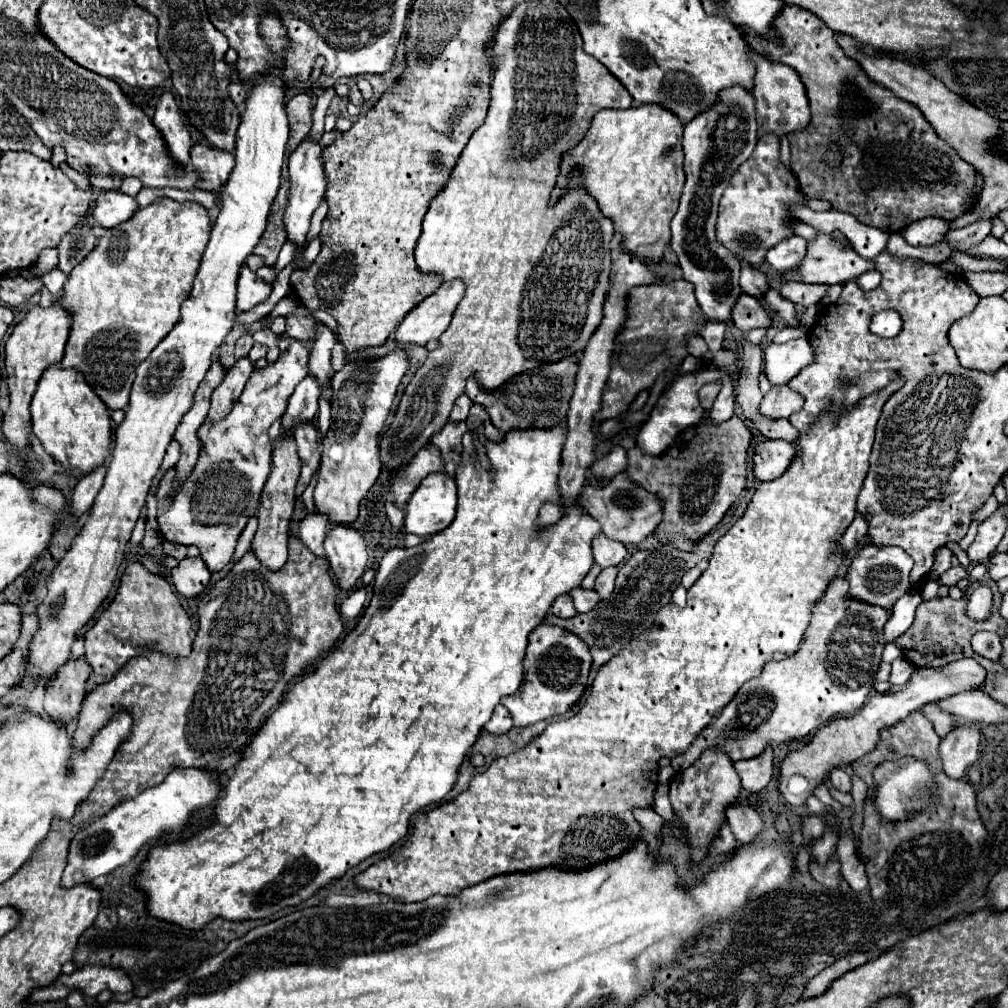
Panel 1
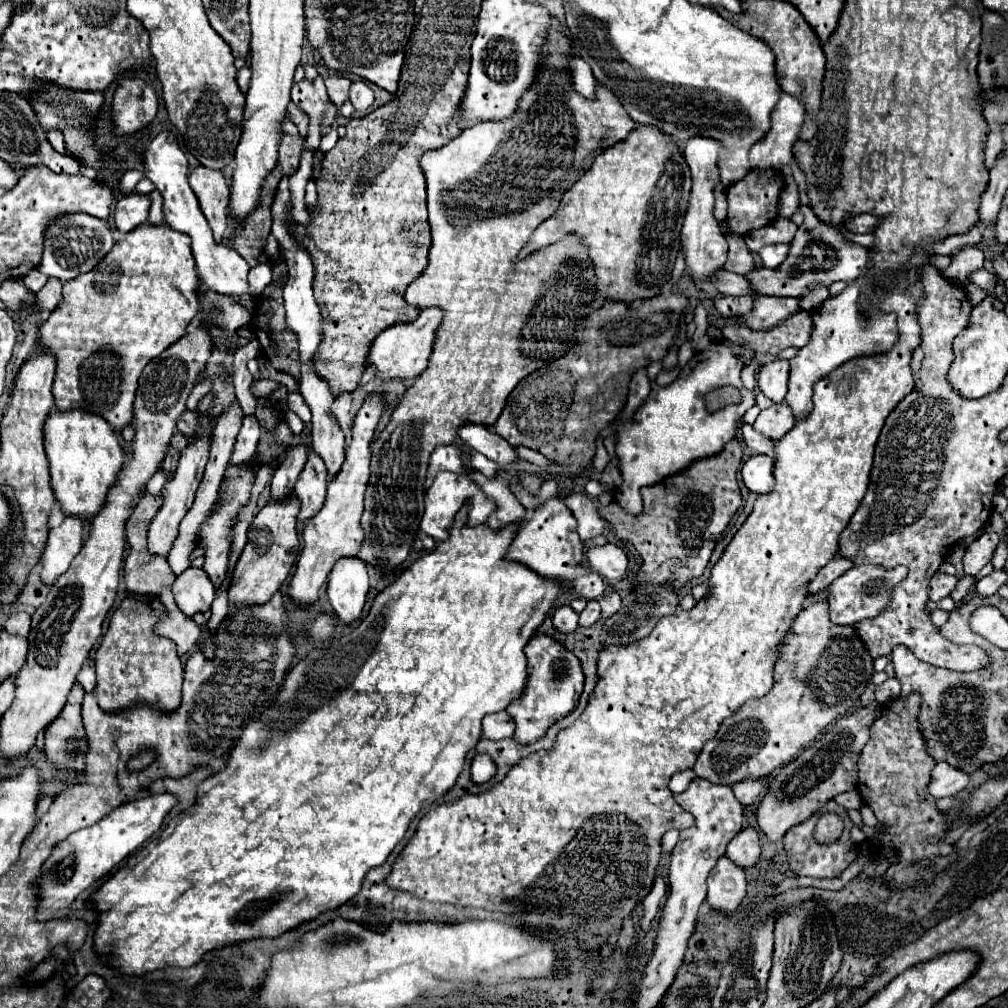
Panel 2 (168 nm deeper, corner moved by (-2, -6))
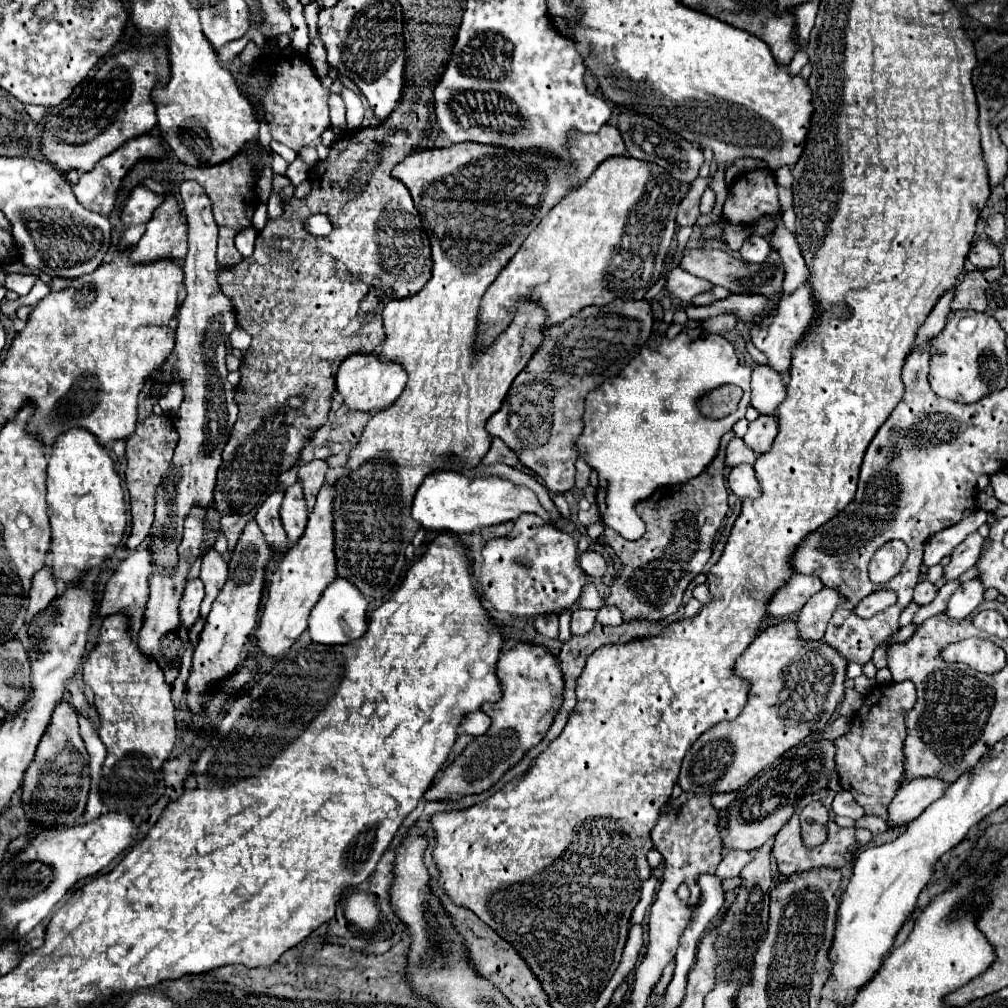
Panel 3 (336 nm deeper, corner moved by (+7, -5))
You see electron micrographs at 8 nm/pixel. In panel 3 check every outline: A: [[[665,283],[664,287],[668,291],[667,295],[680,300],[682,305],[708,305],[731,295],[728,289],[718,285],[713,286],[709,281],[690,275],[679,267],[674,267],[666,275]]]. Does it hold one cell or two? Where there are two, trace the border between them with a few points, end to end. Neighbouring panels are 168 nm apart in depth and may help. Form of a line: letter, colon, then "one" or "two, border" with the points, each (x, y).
A: two, border (712, 285), (703, 292), (696, 294), (691, 299), (691, 303)

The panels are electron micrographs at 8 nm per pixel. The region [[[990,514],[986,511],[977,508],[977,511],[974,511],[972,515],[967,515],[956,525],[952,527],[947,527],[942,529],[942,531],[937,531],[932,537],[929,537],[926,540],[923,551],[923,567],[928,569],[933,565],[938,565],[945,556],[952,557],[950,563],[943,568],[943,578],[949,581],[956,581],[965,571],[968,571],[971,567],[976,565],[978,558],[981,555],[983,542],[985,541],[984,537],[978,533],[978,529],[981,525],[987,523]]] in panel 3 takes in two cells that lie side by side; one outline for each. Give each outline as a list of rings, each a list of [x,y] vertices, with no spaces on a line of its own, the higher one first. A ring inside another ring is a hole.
[[[977,508],[972,515],[967,515],[956,525],[937,531],[926,540],[923,551],[923,567],[928,569],[938,565],[945,556],[950,556],[955,547],[960,545],[968,534],[978,531],[981,525],[987,523],[990,514]]]
[[[974,531],[966,539],[956,546],[950,554],[950,563],[943,568],[943,578],[949,581],[956,581],[965,571],[976,565],[978,558],[981,555],[984,537]]]

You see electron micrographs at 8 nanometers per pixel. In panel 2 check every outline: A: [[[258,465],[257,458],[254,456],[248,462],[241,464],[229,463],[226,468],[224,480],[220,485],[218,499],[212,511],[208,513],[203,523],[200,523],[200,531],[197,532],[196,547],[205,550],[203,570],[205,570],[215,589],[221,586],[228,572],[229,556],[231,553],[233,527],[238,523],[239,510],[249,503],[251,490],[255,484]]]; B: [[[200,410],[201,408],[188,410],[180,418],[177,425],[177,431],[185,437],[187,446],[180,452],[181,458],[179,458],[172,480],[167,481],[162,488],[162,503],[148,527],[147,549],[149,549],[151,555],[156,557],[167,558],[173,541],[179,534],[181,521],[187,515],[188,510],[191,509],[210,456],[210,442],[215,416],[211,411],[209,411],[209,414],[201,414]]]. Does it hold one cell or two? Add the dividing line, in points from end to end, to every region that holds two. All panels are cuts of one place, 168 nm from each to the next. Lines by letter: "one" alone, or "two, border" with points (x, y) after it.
A: one
B: one

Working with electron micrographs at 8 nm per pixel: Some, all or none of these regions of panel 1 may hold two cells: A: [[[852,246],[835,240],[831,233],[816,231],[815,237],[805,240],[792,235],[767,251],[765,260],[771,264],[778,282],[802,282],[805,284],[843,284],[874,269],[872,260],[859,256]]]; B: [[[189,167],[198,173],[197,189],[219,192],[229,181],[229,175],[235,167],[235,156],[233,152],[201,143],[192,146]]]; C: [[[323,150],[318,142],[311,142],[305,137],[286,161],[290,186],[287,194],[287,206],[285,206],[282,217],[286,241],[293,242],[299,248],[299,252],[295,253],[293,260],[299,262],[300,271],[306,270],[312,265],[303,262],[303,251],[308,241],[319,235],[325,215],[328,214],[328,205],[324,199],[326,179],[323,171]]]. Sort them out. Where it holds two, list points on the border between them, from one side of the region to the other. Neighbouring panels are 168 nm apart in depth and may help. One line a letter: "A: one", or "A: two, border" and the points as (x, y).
A: two, border (806, 240), (804, 257), (799, 265), (793, 270), (776, 274)
B: one
C: two, border (324, 199), (311, 214), (306, 234), (308, 240)

